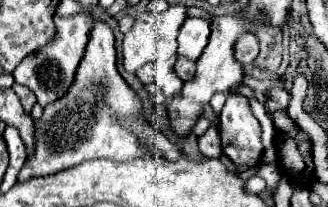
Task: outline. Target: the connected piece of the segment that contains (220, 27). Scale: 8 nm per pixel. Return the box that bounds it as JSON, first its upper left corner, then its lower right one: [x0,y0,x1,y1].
[158,17,248,137]

